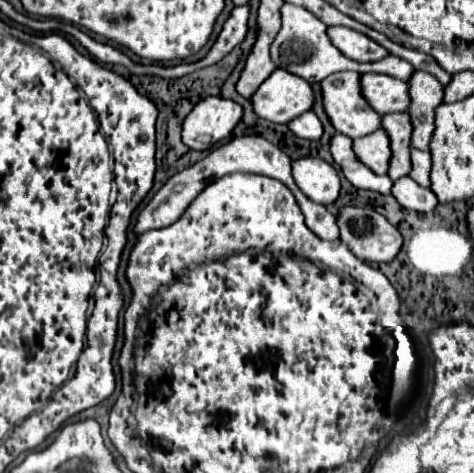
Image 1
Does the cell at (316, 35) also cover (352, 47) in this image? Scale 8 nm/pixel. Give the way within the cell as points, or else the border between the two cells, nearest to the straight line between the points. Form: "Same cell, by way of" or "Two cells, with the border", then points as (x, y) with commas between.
Two cells, with the border (329, 27), (327, 35), (330, 37), (332, 44), (344, 56), (356, 62), (378, 62), (382, 58), (387, 58), (389, 54)

